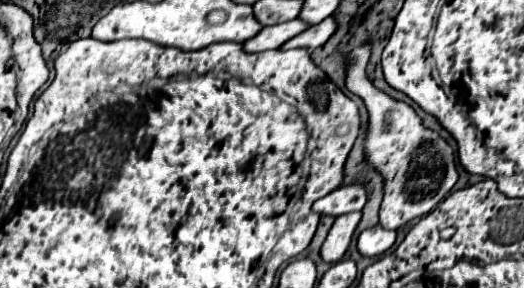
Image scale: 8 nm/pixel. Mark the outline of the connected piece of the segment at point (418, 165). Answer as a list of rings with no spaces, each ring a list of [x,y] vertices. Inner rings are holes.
[[[370,43],[354,49],[348,55],[346,87],[364,99],[370,111],[370,129],[366,137],[366,159],[384,177],[384,201],[380,207],[380,225],[398,229],[416,217],[428,215],[454,187],[458,171],[454,165],[452,147],[430,129],[422,127],[420,117],[402,101],[394,101],[382,91],[376,91],[366,77]]]

